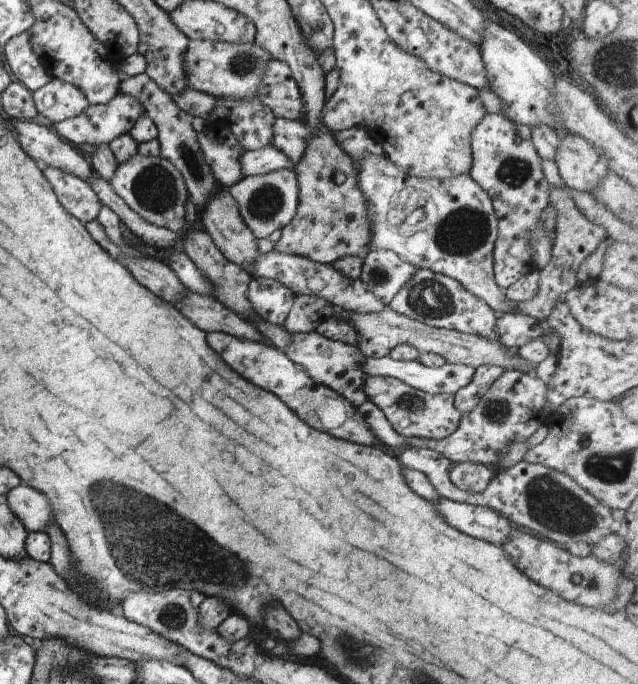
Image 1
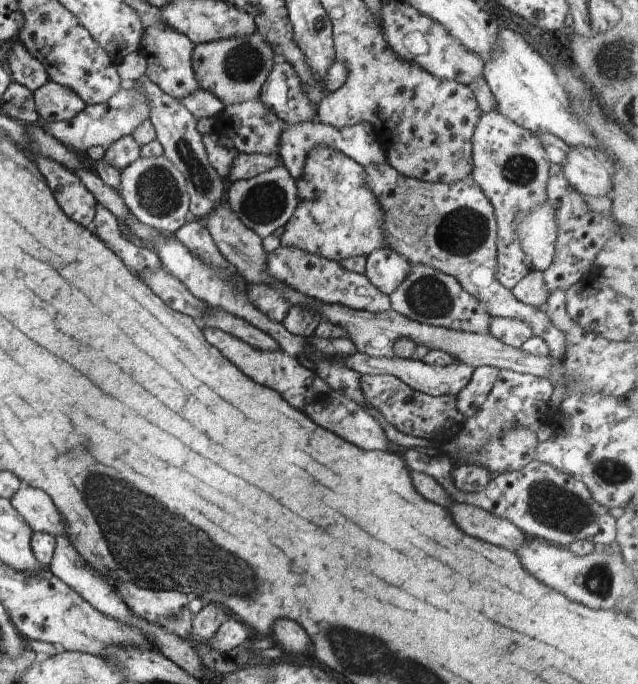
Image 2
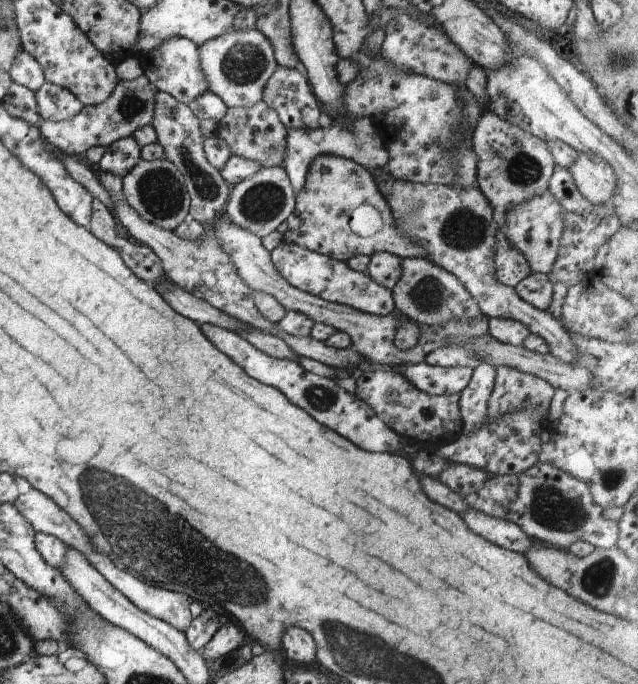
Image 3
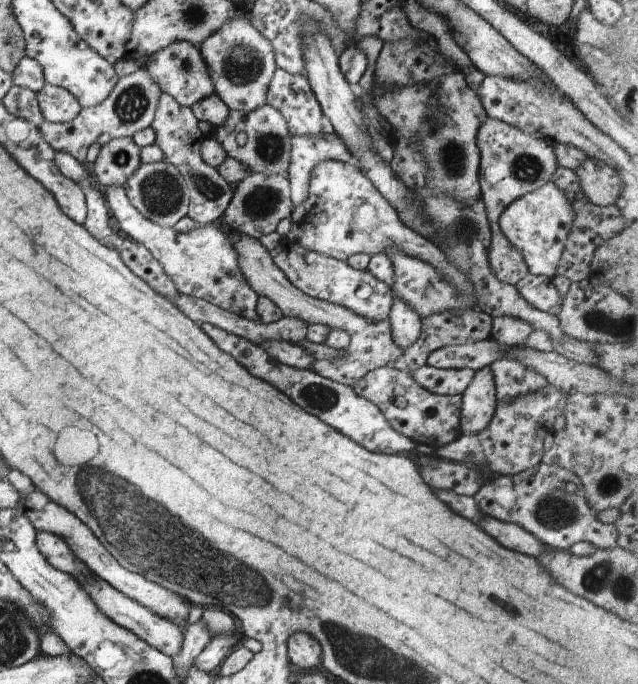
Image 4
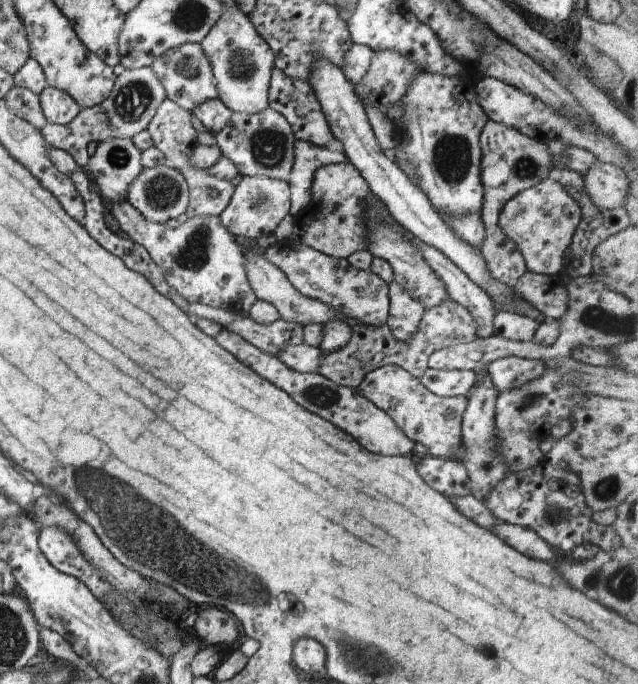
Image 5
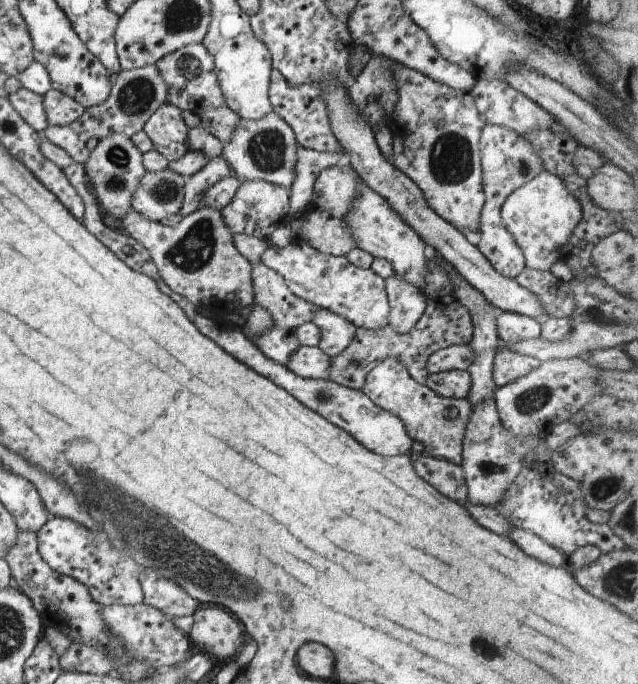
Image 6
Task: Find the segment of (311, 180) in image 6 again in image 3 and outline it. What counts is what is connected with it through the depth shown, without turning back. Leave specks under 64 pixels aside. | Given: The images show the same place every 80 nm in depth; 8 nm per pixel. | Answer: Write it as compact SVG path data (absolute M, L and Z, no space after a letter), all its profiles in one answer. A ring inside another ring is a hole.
M369 118L354 120L350 126L342 126L338 121L333 121L328 128L319 126L316 130L287 129L286 144L283 167L290 179L295 196L304 190L306 175L309 173L314 158L322 156L322 154L353 160L370 171L386 168L390 160L388 148L378 134L374 122Z

